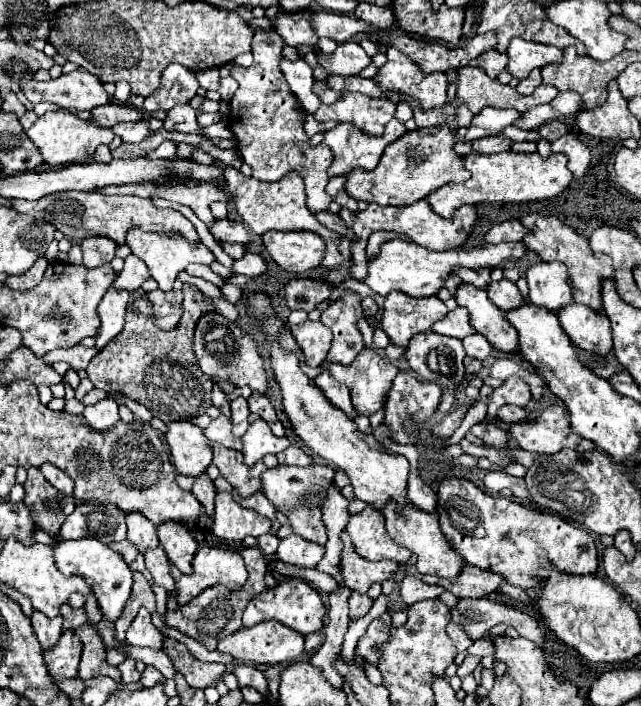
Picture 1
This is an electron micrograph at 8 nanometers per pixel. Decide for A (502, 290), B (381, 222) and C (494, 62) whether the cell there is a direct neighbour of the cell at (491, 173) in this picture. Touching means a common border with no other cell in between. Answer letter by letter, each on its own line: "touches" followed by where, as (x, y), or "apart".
A: apart
B: touches (453, 213)
C: apart

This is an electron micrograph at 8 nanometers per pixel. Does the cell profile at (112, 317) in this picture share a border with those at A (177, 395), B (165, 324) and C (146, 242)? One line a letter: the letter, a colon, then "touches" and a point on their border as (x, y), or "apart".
A: touches (123, 325)
B: apart
C: apart

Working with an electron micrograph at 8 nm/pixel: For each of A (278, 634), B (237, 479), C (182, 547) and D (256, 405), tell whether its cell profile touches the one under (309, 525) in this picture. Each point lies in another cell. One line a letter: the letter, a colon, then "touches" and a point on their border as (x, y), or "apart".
A: apart
B: touches (261, 479)
C: apart
D: apart

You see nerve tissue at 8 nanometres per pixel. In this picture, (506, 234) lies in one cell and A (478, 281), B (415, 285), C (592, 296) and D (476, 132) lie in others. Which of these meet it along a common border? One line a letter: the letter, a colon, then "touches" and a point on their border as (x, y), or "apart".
A: apart
B: touches (503, 242)
C: touches (526, 228)
D: apart

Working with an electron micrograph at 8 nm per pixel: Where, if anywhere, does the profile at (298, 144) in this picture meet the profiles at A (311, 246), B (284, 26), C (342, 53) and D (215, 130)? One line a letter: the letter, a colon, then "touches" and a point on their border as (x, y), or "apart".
A: apart
B: touches (279, 35)
C: apart
D: touches (229, 127)

